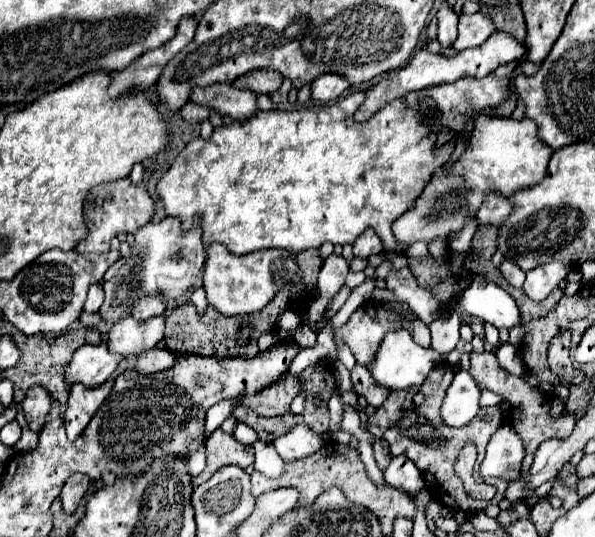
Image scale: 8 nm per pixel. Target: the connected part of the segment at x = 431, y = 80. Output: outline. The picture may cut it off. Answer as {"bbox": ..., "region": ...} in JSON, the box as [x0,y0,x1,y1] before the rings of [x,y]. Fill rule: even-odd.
{"bbox":[354,31,526,121],"region":[[[496,31],[492,33],[482,45],[478,47],[472,47],[472,49],[466,49],[466,51],[460,51],[452,57],[446,57],[442,53],[434,55],[426,49],[420,49],[416,51],[410,61],[400,67],[396,73],[392,73],[390,77],[382,79],[380,83],[376,83],[374,87],[370,87],[366,91],[366,99],[364,103],[356,109],[354,113],[354,121],[366,121],[370,119],[378,109],[382,109],[386,103],[390,103],[392,99],[398,99],[398,97],[404,97],[406,93],[410,91],[420,91],[420,89],[426,89],[426,87],[436,87],[436,85],[442,85],[442,83],[454,83],[458,81],[460,77],[484,77],[488,75],[492,69],[496,69],[498,65],[502,63],[510,63],[510,61],[518,61],[522,55],[526,53],[526,47],[522,43],[518,43],[514,37],[510,37],[508,33],[502,33],[502,31]]]}

